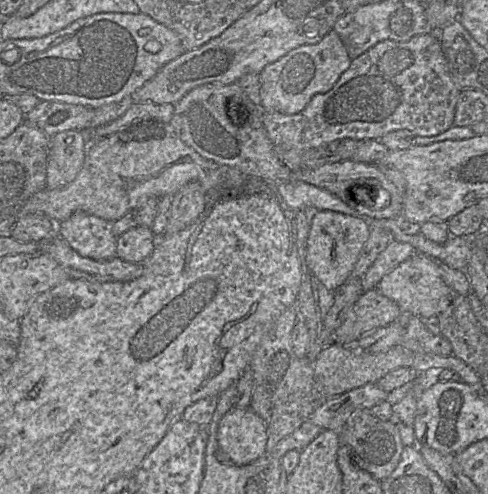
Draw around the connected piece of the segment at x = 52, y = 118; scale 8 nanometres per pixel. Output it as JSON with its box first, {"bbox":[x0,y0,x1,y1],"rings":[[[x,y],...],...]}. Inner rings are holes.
{"bbox":[24,95,132,137],"rings":[[[132,95],[100,107],[40,101],[24,120],[41,129],[48,137],[67,130],[95,129],[120,116],[132,105]]]}

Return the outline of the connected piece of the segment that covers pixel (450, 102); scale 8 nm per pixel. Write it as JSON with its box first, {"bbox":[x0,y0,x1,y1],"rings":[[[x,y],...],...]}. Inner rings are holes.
{"bbox":[263,31,461,149],"rings":[[[427,31],[405,42],[378,42],[352,59],[349,68],[342,73],[333,88],[314,95],[300,113],[287,115],[275,112],[275,117],[263,118],[263,125],[273,146],[287,149],[316,148],[344,138],[380,140],[385,134],[399,129],[407,129],[415,136],[436,136],[453,126],[461,90],[450,75],[439,34]]]}

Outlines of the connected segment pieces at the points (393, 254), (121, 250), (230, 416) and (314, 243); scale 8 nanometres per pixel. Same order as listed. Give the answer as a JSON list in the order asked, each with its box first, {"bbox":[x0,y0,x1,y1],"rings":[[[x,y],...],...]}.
[{"bbox":[361,240,416,291],"rings":[[[392,240],[361,278],[363,291],[375,289],[386,274],[416,253],[409,243]]]},{"bbox":[116,226,157,263],"rings":[[[136,226],[117,237],[116,257],[130,263],[144,263],[152,254],[157,237],[151,228]]]},{"bbox":[216,407,266,466],"rings":[[[250,407],[231,408],[221,418],[216,437],[218,449],[237,466],[250,464],[266,453],[266,424]]]},{"bbox":[307,210,370,291],"rings":[[[330,210],[318,211],[311,221],[307,238],[309,271],[328,290],[336,291],[350,278],[369,235],[370,227],[361,218]]]}]

